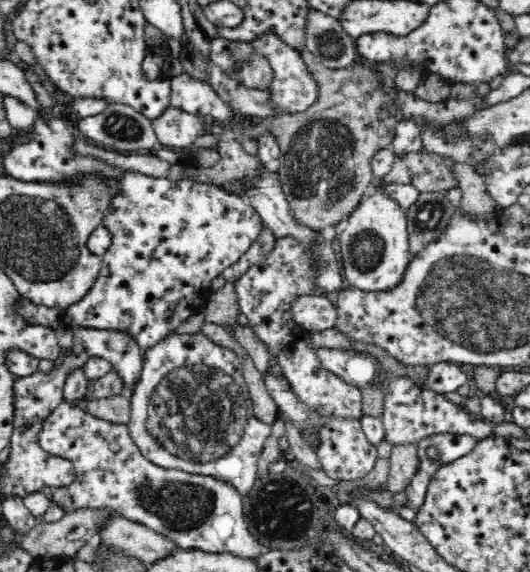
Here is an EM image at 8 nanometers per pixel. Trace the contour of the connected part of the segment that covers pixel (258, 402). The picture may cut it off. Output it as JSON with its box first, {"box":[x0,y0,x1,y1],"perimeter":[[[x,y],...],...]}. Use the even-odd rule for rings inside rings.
{"box":[243,355,279,424],"perimeter":[[[246,355],[243,357],[243,376],[252,399],[253,415],[265,424],[274,424],[279,420],[279,412],[275,402],[264,386],[262,373],[256,370],[252,359]]]}

